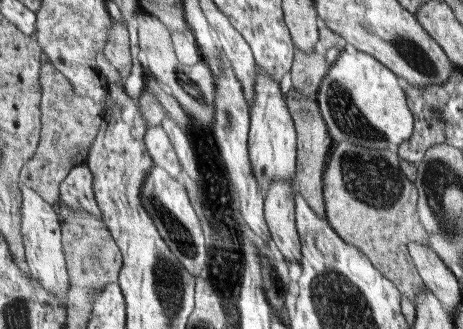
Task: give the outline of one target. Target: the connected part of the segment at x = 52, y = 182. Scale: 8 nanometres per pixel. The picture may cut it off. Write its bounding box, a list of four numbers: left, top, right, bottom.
[21,57,105,206]

